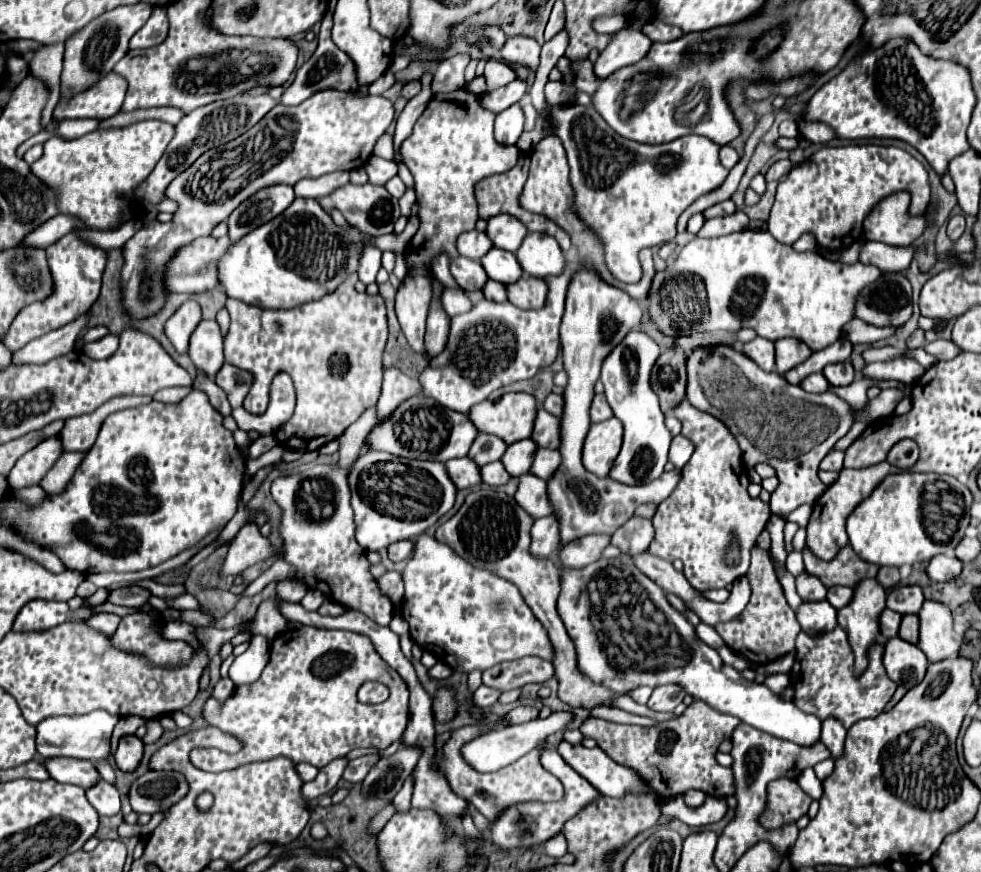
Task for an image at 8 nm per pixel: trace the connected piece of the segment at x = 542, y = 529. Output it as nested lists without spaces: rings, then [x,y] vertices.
[[[548,514],[546,518],[538,518],[532,526],[532,544],[530,552],[538,558],[552,558],[556,548],[560,546],[558,538],[558,518],[556,514]]]

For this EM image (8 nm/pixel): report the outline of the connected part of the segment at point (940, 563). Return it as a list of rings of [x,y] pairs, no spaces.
[[[934,556],[928,562],[926,572],[934,582],[954,580],[962,572],[962,562],[958,562],[958,558],[954,558],[954,556]]]

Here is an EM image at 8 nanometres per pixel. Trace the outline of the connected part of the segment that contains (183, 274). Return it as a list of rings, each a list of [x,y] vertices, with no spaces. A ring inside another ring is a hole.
[[[230,236],[198,238],[178,250],[176,258],[168,264],[166,288],[170,292],[198,294],[218,288],[216,262],[226,254],[234,242]]]

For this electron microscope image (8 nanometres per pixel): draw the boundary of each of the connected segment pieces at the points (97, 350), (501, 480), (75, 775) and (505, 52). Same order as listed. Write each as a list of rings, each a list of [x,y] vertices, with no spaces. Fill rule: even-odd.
[[[108,334],[106,338],[84,346],[84,352],[86,352],[90,358],[94,358],[94,360],[108,358],[108,356],[112,356],[116,350],[118,350],[118,336],[114,336],[114,334]]]
[[[492,462],[482,466],[482,480],[490,486],[504,486],[510,480],[510,474],[506,474],[506,468],[502,468],[502,462]]]
[[[50,758],[44,760],[46,770],[56,782],[76,784],[84,790],[92,788],[100,780],[100,774],[92,762],[78,762],[74,758]]]
[[[514,34],[514,36],[508,36],[506,44],[500,50],[500,56],[506,62],[524,62],[536,70],[540,44],[534,42],[534,38],[524,38],[524,34]]]

